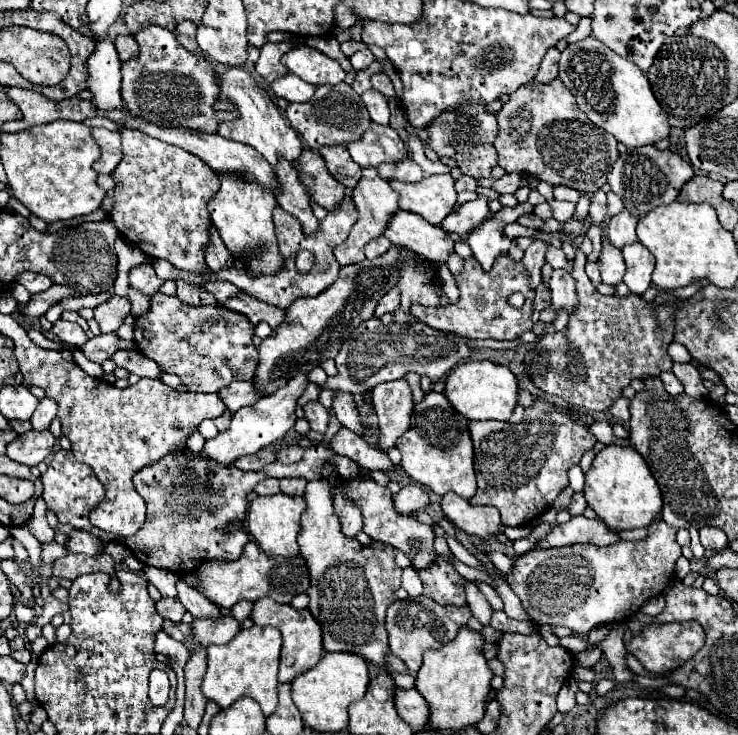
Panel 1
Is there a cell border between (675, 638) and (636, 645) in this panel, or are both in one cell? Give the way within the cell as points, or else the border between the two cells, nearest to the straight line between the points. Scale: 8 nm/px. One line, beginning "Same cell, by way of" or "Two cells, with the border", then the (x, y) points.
Same cell, by way of (656, 646)

